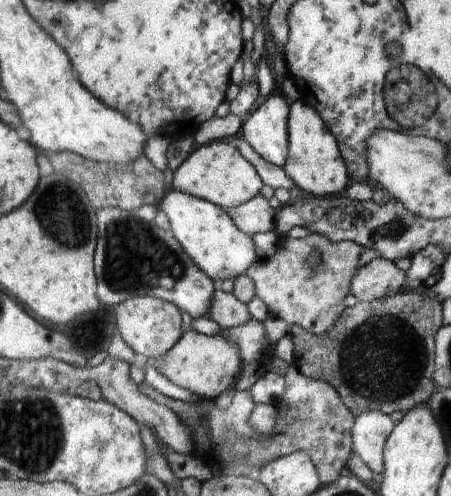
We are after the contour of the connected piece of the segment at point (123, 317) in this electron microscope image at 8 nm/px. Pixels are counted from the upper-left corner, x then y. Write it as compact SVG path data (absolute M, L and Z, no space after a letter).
M136 296L117 304L116 324L122 340L140 359L154 360L166 354L182 336L182 312L174 304L154 296Z

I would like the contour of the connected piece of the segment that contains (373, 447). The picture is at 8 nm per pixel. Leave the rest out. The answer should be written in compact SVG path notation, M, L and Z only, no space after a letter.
M365 412L355 418L354 426L352 427L353 452L360 456L368 465L368 468L379 478L384 472L384 445L388 436L394 428L394 422L387 414L382 412Z

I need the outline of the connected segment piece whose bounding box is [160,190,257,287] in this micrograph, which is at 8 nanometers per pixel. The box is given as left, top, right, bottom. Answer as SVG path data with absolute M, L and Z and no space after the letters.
M174 190L164 195L160 206L170 220L172 234L182 250L217 287L226 279L235 280L238 276L247 274L249 267L257 262L254 240L240 228L236 228L236 224L223 208L191 194Z

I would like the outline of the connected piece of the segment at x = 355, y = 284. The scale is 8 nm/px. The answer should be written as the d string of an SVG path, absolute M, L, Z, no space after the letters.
M378 257L361 266L356 272L350 283L350 293L362 302L372 302L374 299L404 293L404 284L406 284L406 272L400 270L394 261Z

